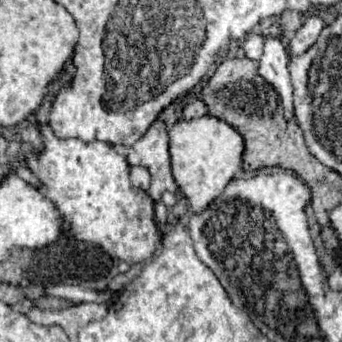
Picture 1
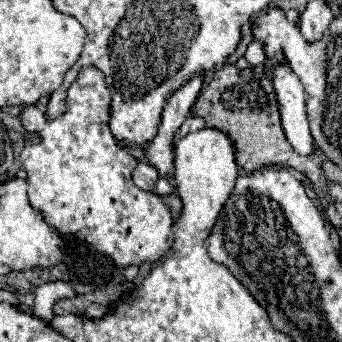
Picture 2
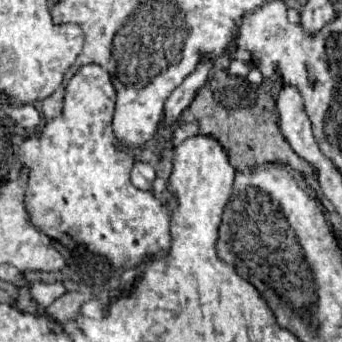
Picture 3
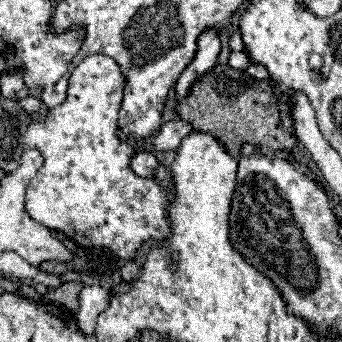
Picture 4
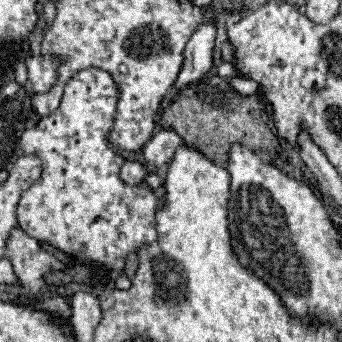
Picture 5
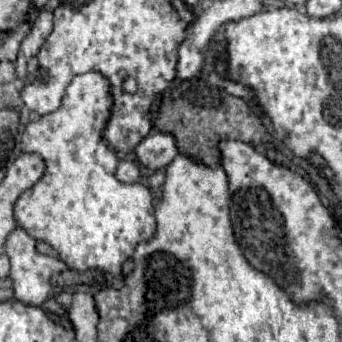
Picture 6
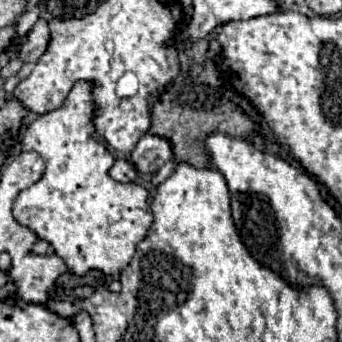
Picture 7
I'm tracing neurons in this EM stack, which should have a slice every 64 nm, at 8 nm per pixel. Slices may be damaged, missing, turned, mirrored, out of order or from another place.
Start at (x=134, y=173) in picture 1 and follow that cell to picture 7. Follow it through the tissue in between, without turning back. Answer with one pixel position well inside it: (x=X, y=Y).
(x=124, y=172)

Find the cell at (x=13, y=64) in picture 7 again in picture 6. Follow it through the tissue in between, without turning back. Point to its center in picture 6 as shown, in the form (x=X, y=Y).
(x=5, y=72)

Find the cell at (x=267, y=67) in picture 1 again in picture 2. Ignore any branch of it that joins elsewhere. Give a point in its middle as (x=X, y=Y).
(x=288, y=88)

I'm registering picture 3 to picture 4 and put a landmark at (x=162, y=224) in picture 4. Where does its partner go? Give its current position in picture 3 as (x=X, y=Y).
(x=157, y=234)

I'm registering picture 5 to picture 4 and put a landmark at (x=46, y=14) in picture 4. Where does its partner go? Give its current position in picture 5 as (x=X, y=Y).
(x=40, y=24)

